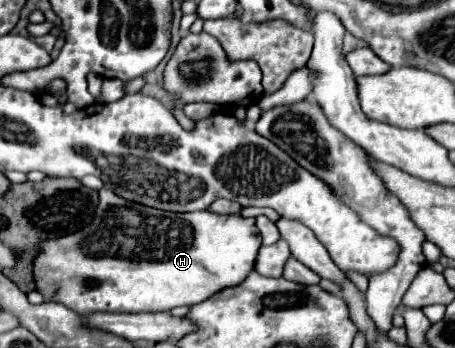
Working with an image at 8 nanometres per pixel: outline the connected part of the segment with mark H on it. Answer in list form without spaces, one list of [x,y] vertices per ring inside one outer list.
[[[103,188],[103,190],[99,190],[99,206],[97,206],[93,222],[89,226],[85,226],[83,230],[75,232],[75,234],[69,234],[69,236],[57,238],[57,240],[45,240],[41,244],[41,254],[35,258],[33,274],[35,274],[37,290],[41,294],[45,294],[47,298],[53,298],[55,302],[65,304],[67,308],[75,310],[81,316],[85,316],[89,312],[147,312],[147,310],[159,312],[159,310],[173,310],[177,306],[199,304],[201,300],[207,300],[207,298],[215,296],[223,288],[233,288],[233,286],[241,284],[247,278],[247,274],[255,268],[255,258],[257,258],[259,248],[261,248],[261,236],[259,236],[259,230],[255,228],[255,218],[243,218],[241,214],[223,216],[223,214],[215,214],[215,212],[209,212],[209,210],[187,212],[187,214],[163,212],[163,210],[155,210],[155,208],[149,208],[149,206],[143,206],[143,204],[123,200],[115,192]]]

